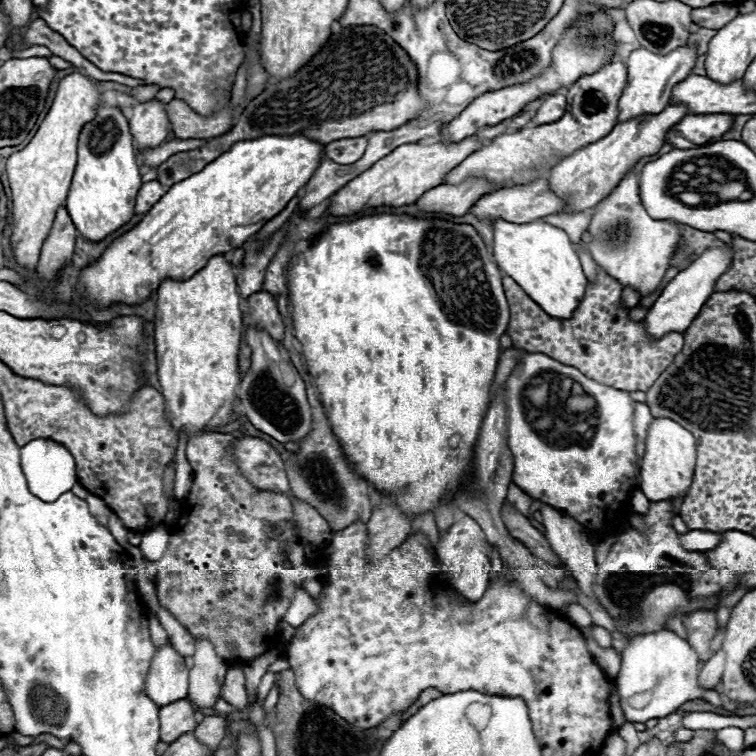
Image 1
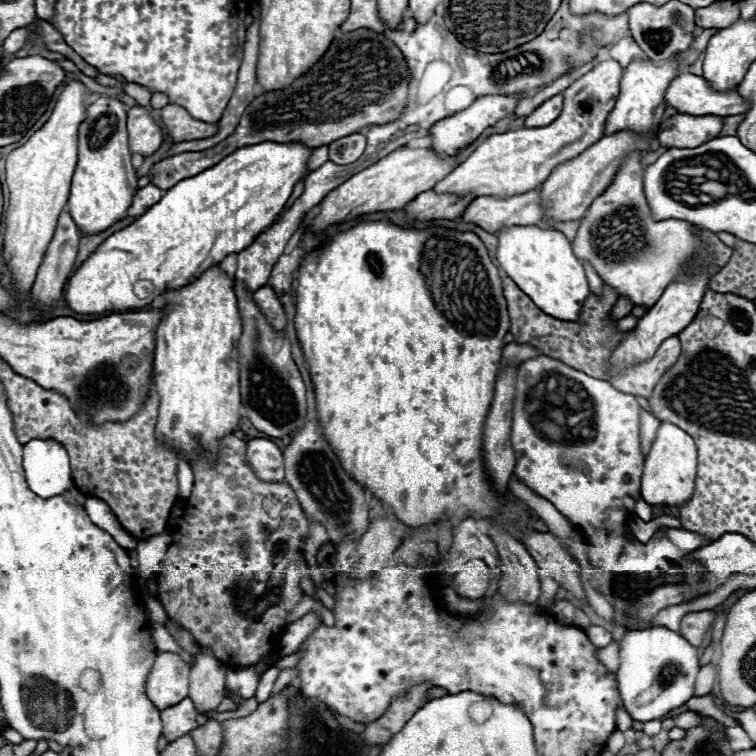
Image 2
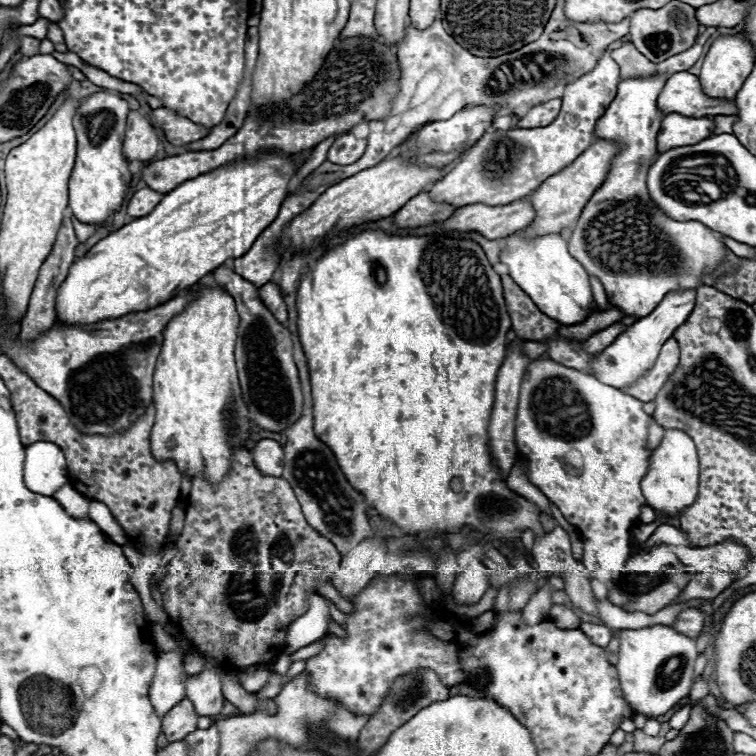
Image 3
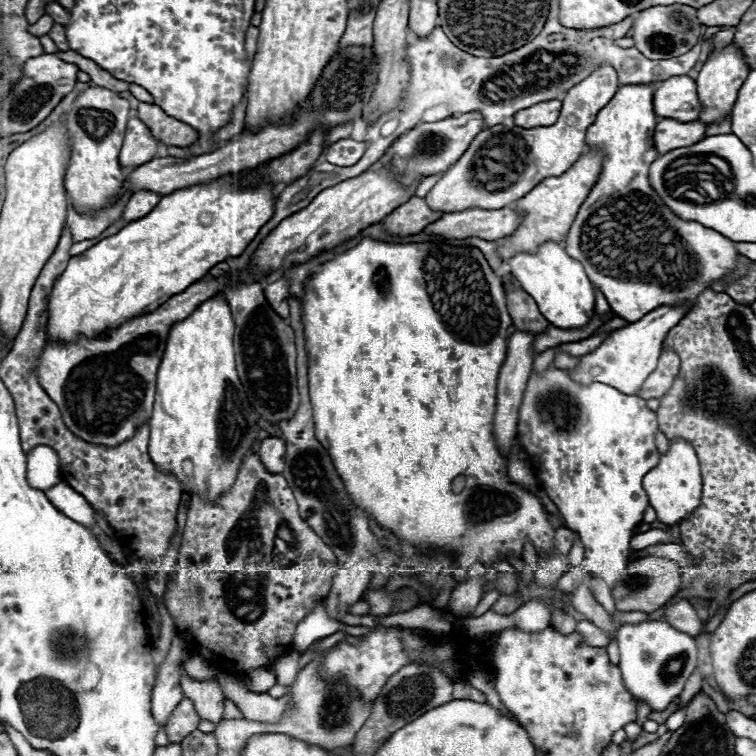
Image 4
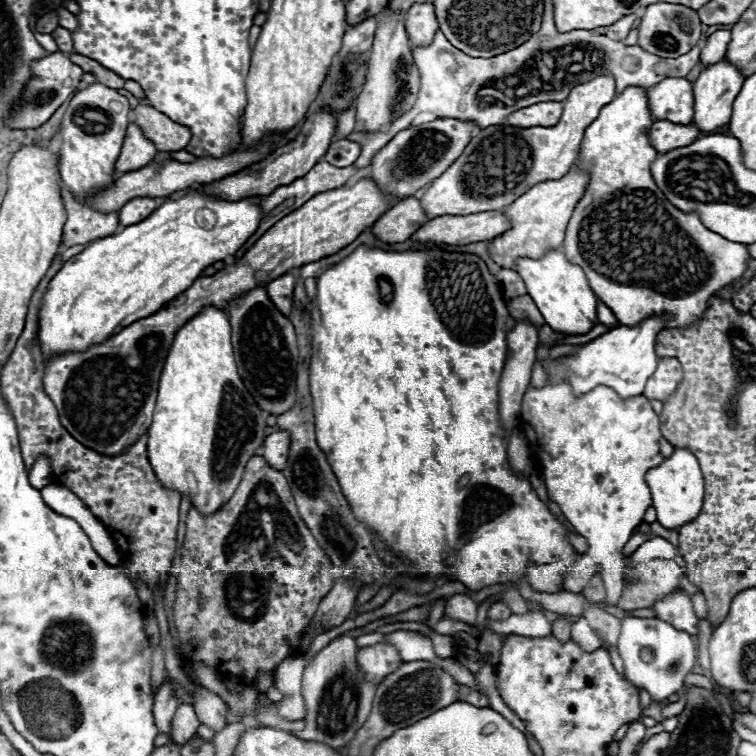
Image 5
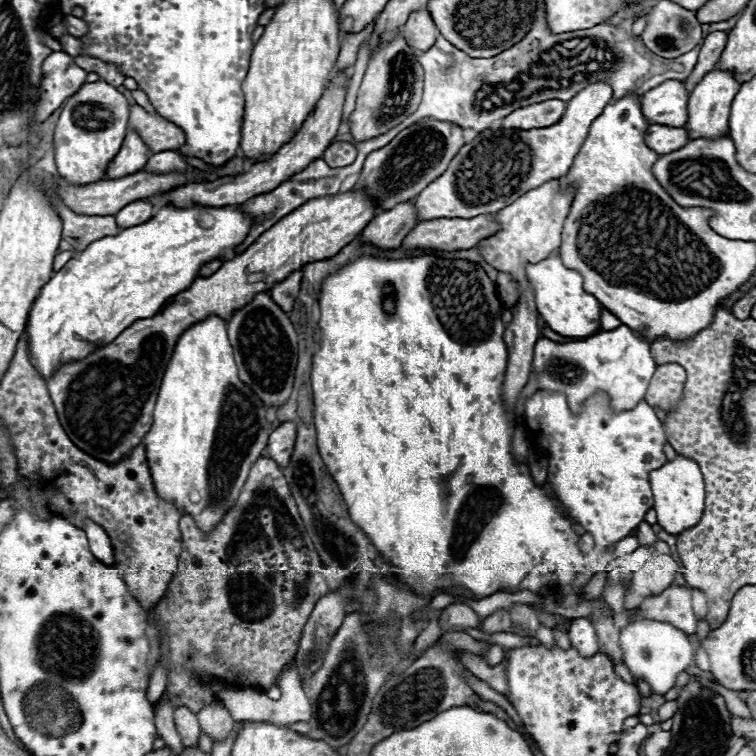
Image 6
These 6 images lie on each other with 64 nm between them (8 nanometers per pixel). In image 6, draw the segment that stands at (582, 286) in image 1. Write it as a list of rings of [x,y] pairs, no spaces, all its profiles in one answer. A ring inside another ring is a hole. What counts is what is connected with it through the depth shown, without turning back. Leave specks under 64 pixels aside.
[[[550,254],[546,260],[538,264],[528,264],[526,274],[534,286],[536,292],[536,306],[542,316],[542,320],[552,326],[554,332],[560,336],[570,336],[570,338],[588,338],[600,332],[600,314],[602,306],[596,298],[584,292],[582,288],[582,276],[570,268],[566,268],[560,262],[558,254]]]

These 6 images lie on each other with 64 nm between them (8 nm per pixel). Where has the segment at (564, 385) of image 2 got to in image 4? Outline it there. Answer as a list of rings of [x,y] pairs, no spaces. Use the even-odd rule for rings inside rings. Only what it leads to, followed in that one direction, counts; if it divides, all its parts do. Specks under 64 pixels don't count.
[[[554,366],[548,368],[542,376],[536,376],[532,372],[528,380],[518,420],[520,444],[524,446],[524,450],[528,450],[536,470],[536,478],[550,500],[560,508],[566,526],[578,532],[586,550],[586,570],[592,572],[592,576],[602,578],[610,588],[616,586],[630,562],[630,538],[634,534],[634,528],[642,522],[644,510],[650,506],[648,494],[642,486],[642,478],[660,460],[660,452],[654,444],[656,432],[656,414],[640,396],[620,394],[616,388],[600,382],[580,386],[578,382],[572,382],[572,378],[568,378],[566,370]]]

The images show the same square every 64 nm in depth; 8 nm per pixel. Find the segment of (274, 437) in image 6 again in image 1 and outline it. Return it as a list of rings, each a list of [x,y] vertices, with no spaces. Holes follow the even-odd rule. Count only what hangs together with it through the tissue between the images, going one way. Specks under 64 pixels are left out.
[[[244,436],[244,438],[240,438],[240,440],[234,442],[234,454],[236,454],[236,462],[240,462],[240,470],[242,470],[242,474],[244,474],[254,486],[268,488],[268,490],[288,490],[288,492],[292,494],[292,490],[290,490],[290,486],[288,486],[286,472],[284,472],[284,460],[282,460],[280,452],[278,452],[272,444],[268,444],[268,442],[262,440],[262,438],[250,438],[250,436]]]

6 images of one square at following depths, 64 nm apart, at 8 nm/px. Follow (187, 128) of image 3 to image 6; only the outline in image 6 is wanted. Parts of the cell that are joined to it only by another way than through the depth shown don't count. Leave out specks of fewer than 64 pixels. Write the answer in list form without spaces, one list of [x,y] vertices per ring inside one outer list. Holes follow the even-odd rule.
[[[138,104],[130,106],[128,128],[132,128],[144,140],[144,144],[152,150],[152,154],[164,150],[178,150],[186,142],[184,132],[178,126],[174,126],[172,122],[164,120],[158,114],[148,114]]]

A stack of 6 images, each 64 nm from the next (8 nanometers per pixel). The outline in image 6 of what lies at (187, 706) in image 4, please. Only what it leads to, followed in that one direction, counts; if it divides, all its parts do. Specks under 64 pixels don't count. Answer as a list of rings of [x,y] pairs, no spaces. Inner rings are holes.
[[[180,706],[174,712],[174,722],[176,722],[176,728],[180,732],[180,738],[182,738],[184,746],[196,748],[198,738],[200,738],[200,726],[198,726],[196,714],[192,714],[186,706]]]

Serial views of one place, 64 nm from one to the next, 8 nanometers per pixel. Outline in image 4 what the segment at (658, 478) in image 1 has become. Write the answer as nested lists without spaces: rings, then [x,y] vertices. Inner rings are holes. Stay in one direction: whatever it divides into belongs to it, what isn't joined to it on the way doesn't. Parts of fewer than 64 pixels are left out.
[[[670,440],[670,450],[660,456],[658,466],[644,476],[642,484],[648,492],[650,506],[658,514],[658,520],[664,522],[666,526],[680,524],[700,506],[702,498],[702,476],[694,448],[684,440]]]

